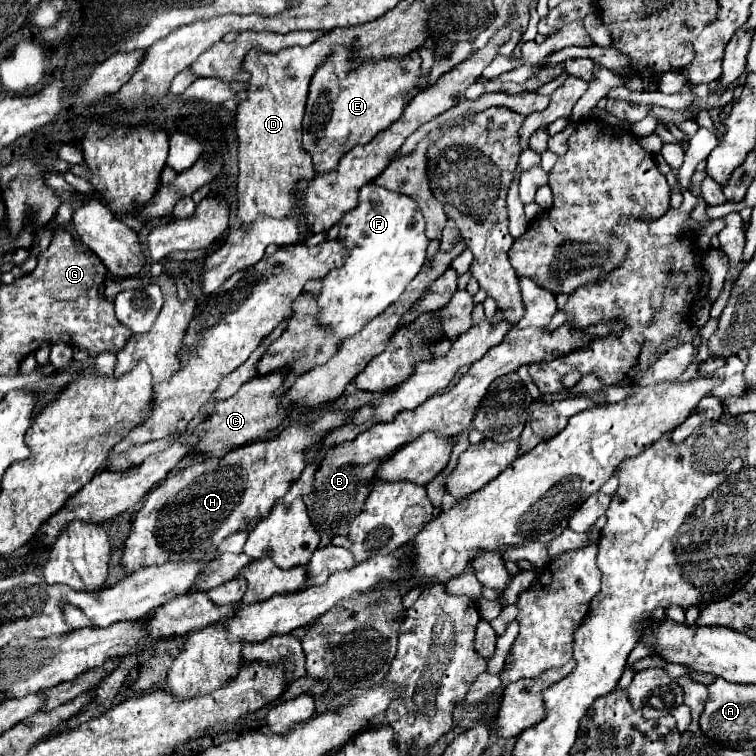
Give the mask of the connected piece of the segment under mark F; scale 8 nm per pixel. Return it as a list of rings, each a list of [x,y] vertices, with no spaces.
[[[373,182],[359,190],[359,204],[341,218],[339,226],[339,242],[349,244],[351,254],[341,268],[323,278],[317,306],[319,326],[331,328],[339,340],[347,340],[403,294],[425,262],[429,240],[417,202]]]

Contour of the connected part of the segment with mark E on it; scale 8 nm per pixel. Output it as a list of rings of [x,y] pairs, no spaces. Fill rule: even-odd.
[[[335,48],[331,58],[311,80],[303,118],[303,146],[313,156],[317,172],[333,170],[345,152],[371,142],[377,132],[395,122],[407,106],[403,92],[415,88],[415,80],[421,74],[421,58],[417,50],[405,60],[385,58],[377,62],[363,62],[357,70],[349,70],[349,54],[351,52],[347,48]]]

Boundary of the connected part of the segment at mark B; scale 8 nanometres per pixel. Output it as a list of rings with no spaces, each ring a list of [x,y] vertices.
[[[621,320],[621,324],[595,324],[593,328],[587,328],[585,332],[573,332],[573,328],[569,328],[569,324],[563,324],[555,330],[547,330],[547,328],[521,330],[521,328],[513,326],[507,332],[505,340],[501,344],[497,344],[495,348],[491,348],[481,360],[473,362],[469,372],[451,390],[447,390],[445,394],[435,394],[425,404],[417,406],[415,410],[401,412],[393,422],[375,424],[367,432],[359,434],[355,440],[335,446],[321,460],[321,468],[315,476],[315,492],[303,498],[307,512],[317,528],[317,532],[321,534],[321,546],[327,546],[333,536],[347,532],[349,522],[353,520],[353,516],[357,516],[361,512],[361,508],[369,496],[369,482],[371,482],[375,470],[379,468],[379,462],[387,460],[403,444],[417,440],[425,432],[437,432],[443,436],[461,434],[463,430],[467,430],[471,426],[473,414],[475,414],[479,402],[483,400],[489,384],[495,378],[515,372],[523,364],[529,366],[529,364],[553,360],[557,356],[565,356],[577,348],[585,348],[585,344],[589,340],[593,340],[593,336],[609,336],[609,332],[621,332],[621,328],[625,328],[625,320]]]

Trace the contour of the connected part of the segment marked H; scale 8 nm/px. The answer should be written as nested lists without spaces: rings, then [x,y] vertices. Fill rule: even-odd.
[[[325,410],[319,416],[319,420],[311,426],[289,426],[275,440],[245,444],[241,448],[231,450],[225,458],[207,458],[203,462],[197,462],[179,470],[175,476],[169,476],[161,486],[157,486],[153,492],[147,494],[145,506],[137,514],[131,536],[125,542],[127,548],[121,560],[121,568],[127,574],[131,574],[143,566],[181,562],[181,560],[199,560],[205,554],[217,554],[217,544],[221,544],[229,534],[247,530],[247,528],[251,530],[255,526],[255,520],[269,516],[273,504],[287,494],[291,482],[297,480],[297,476],[307,466],[309,462],[307,450],[315,446],[315,442],[323,438],[327,432],[345,424],[345,420],[351,418],[351,414],[353,412]],[[245,520],[251,520],[251,524],[247,526]]]

